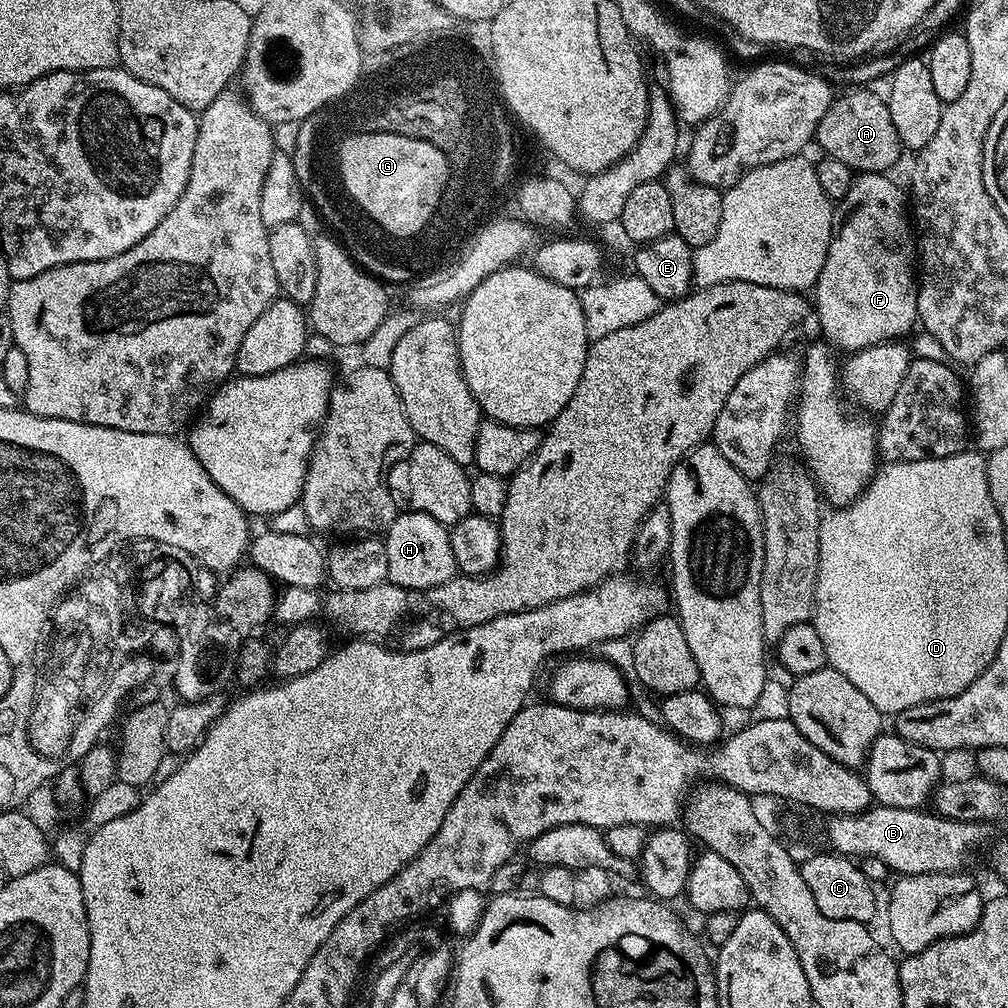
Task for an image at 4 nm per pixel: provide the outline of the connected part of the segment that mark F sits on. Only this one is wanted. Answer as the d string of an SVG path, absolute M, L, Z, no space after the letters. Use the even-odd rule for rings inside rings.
M863 172L859 173L849 186L849 190L845 196L839 201L836 208L836 225L833 229L833 234L830 242L830 249L827 250L826 262L823 263L822 273L819 274L819 278L816 280L816 285L812 289L812 302L814 305L814 314L816 312L818 316L818 322L820 328L824 334L823 339L837 351L846 350L848 354L856 353L859 350L866 349L873 345L877 345L882 342L889 342L901 339L905 337L904 334L911 330L912 326L918 320L917 314L917 296L916 296L916 270L914 267L914 261L916 258L916 238L914 230L908 215L908 208L906 205L906 196L904 196L901 190L890 180L889 175L879 172Z

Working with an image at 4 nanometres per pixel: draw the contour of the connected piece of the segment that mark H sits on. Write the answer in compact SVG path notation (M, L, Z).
M401 511L382 536L387 557L388 580L409 590L443 589L443 584L458 572L454 562L454 550L450 550L448 533L446 525L438 522L438 518L430 518L430 514Z

